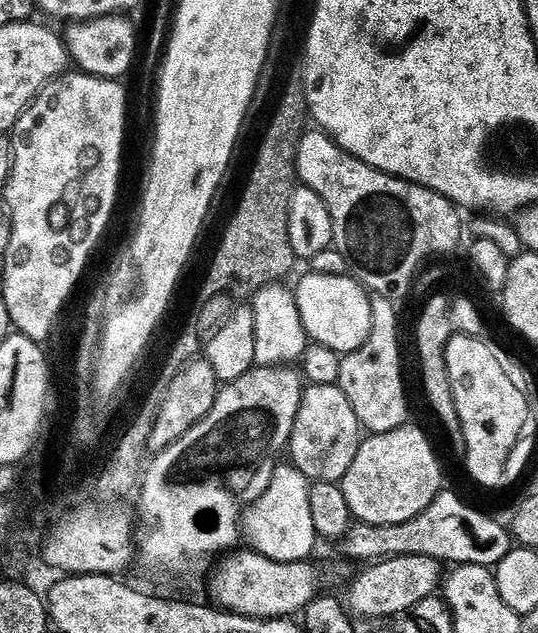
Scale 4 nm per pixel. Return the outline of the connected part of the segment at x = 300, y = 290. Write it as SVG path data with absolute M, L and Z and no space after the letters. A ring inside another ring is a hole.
M308 272L306 276L300 279L299 286L294 286L293 292L301 315L303 330L307 332L308 338L316 345L333 347L333 351L337 351L341 355L360 349L371 334L372 294L368 292L362 281L351 275L342 277L341 275L321 275Z

